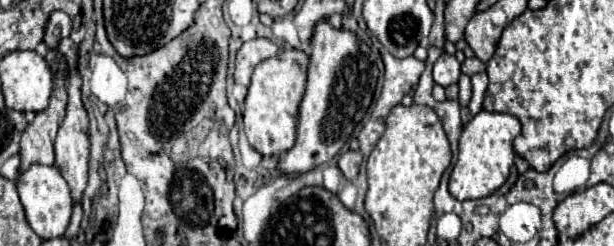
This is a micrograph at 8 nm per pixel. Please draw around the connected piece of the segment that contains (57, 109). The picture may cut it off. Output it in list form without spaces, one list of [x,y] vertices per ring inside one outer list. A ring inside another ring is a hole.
[[[55,74],[53,82],[55,84],[53,84],[49,106],[43,112],[35,114],[35,120],[25,128],[25,132],[21,136],[19,172],[25,172],[31,164],[51,166],[55,162],[53,142],[55,142],[57,130],[65,118],[65,106],[67,106],[65,74]]]

